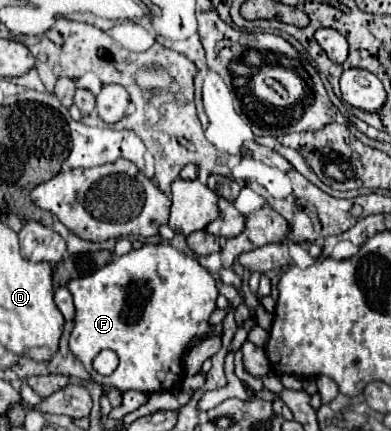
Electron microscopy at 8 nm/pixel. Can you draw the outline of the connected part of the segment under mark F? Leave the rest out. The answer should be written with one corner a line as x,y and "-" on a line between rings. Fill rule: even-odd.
144,244
140,250
130,250
126,256
112,260
94,274
72,280
68,284
68,290
72,292
76,306
74,330
70,334
70,350
84,364
90,376
106,388
116,386
120,392
138,390
144,394
172,390
186,378
184,354
190,342
194,338
206,338
212,334
212,326
208,320
210,314
216,310
216,282
210,272
196,262
196,258
172,248
170,244
-
106,348
114,350
120,358
118,368
110,376
102,376
92,368
94,356

